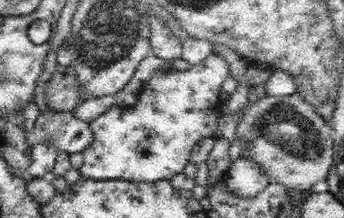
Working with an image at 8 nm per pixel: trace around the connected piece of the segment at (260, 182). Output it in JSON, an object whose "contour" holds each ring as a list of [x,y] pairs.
{"contour":[[[247,141],[237,159],[230,162],[226,173],[228,187],[240,197],[250,197],[260,193],[271,183],[267,171],[253,156],[253,143]]]}

